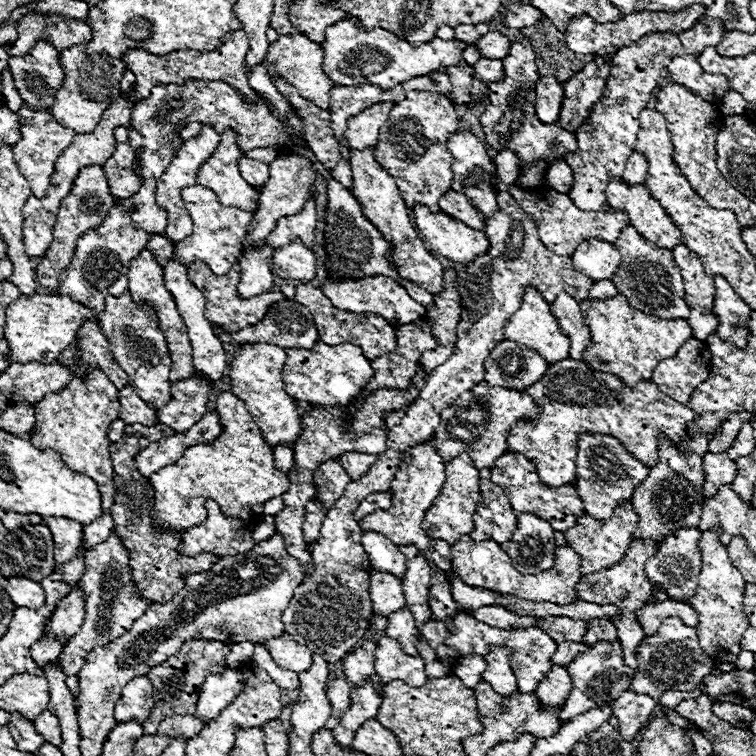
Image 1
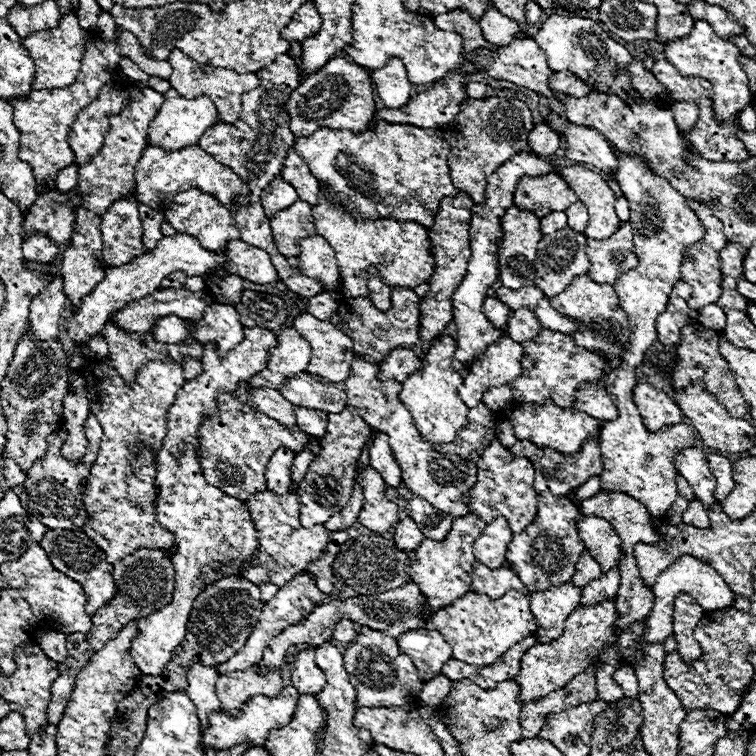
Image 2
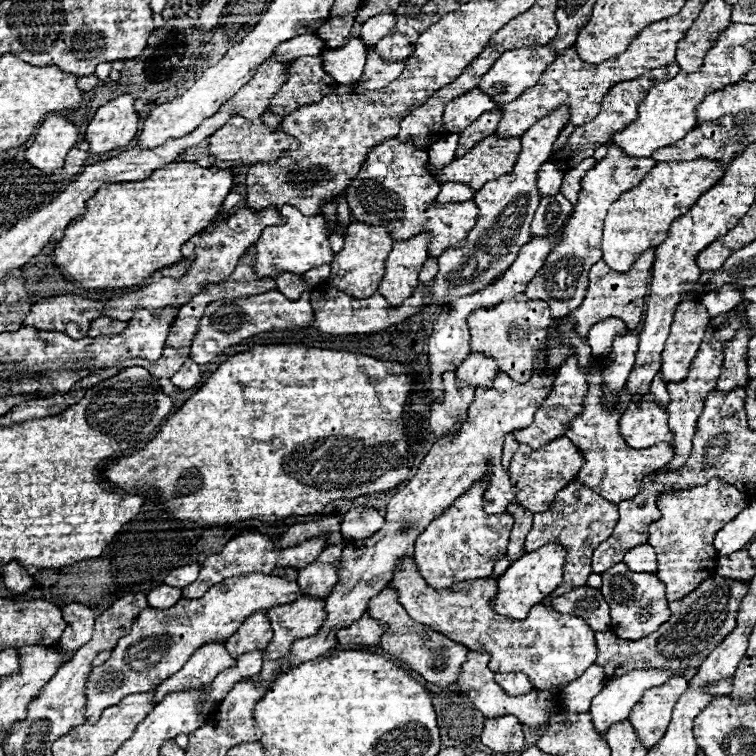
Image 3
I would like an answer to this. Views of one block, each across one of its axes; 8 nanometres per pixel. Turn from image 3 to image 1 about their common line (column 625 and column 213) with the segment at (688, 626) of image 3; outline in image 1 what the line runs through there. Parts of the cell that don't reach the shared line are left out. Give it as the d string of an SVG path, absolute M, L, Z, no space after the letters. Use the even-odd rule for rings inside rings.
M188 640L184 642L184 646L180 648L176 656L168 658L160 666L154 666L146 676L156 690L156 702L154 702L152 714L148 716L148 728L144 728L144 734L156 734L156 728L166 718L194 714L196 700L200 694L200 686L204 684L204 678L224 668L228 652L230 652L230 646L218 640Z

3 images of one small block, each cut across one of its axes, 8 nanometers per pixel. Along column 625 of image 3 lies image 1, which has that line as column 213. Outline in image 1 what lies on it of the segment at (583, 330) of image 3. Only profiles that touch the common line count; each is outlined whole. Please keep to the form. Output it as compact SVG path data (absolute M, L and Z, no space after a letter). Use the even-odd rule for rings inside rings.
M194 262L194 264L188 266L188 278L190 278L190 282L204 294L204 300L206 300L206 312L204 312L204 316L210 322L214 322L214 324L224 326L224 330L228 330L228 332L238 332L238 330L242 330L246 326L252 326L252 324L260 322L266 316L266 312L268 312L268 308L272 304L286 300L286 296L282 292L278 292L278 294L262 294L258 298L248 298L248 300L240 298L238 292L236 292L236 284L240 282L240 276L240 264L232 266L230 274L222 276L214 274L204 262Z

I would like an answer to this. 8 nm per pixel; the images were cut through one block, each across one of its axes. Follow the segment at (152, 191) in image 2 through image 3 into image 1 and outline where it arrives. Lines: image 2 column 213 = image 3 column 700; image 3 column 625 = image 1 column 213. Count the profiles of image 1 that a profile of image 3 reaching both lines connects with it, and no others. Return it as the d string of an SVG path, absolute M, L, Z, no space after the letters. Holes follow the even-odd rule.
M188 186L182 190L182 198L184 198L184 206L192 216L194 222L194 232L192 236L184 238L182 242L178 242L174 246L174 258L180 258L186 266L202 260L206 262L214 274L222 276L228 274L228 270L232 268L232 264L238 260L240 248L242 248L242 240L246 236L246 228L250 224L250 220L254 218L254 214L244 212L240 208L228 208L222 206L216 198L216 194L204 186Z

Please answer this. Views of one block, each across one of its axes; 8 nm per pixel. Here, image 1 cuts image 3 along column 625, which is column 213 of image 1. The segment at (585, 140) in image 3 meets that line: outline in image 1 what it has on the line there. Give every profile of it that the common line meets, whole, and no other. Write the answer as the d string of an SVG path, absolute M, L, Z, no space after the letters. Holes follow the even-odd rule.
M188 80L184 86L154 86L152 94L132 108L132 128L142 134L142 138L130 138L128 144L132 150L136 150L136 174L140 174L142 186L136 194L130 198L120 198L116 204L124 206L128 210L128 216L132 222L136 222L138 230L148 230L150 234L162 234L168 224L168 212L156 204L154 190L158 178L164 174L166 166L170 166L172 158L176 156L176 150L182 146L180 132L190 122L202 122L212 126L218 134L224 130L236 130L238 134L238 146L240 150L248 152L254 148L266 148L272 146L276 150L286 150L288 132L282 128L282 124L272 116L266 100L260 104L244 104L242 96L228 86L226 82L204 82L204 80Z

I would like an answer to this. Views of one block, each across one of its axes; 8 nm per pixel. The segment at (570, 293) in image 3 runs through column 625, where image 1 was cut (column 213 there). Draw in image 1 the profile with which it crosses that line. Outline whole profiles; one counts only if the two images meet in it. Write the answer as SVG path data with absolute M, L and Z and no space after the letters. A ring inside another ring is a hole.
M226 130L220 136L222 138L216 154L212 154L212 158L200 166L200 184L204 188L212 188L220 204L256 212L260 194L240 176L238 158L242 152L236 146L236 132Z

